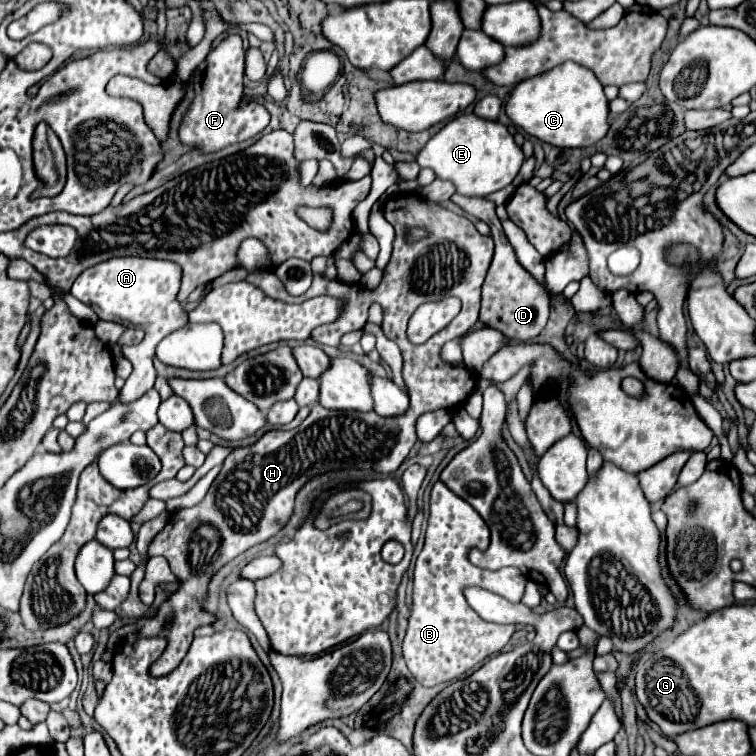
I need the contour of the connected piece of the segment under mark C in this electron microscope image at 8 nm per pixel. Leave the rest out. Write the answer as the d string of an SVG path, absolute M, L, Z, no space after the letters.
M574 61L518 83L506 103L506 113L516 127L556 147L590 147L604 139L610 129L610 107L604 87L590 69Z

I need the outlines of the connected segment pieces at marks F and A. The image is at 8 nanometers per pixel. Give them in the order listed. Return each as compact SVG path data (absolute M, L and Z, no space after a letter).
M226 35L218 47L214 47L206 61L200 65L200 83L194 89L194 105L188 107L182 125L180 125L180 141L184 145L190 145L192 149L200 153L214 153L228 145L242 143L246 139L252 139L260 131L264 131L270 123L270 113L264 105L256 101L244 103L244 83L242 73L250 81L262 81L266 73L267 65L264 63L262 51L258 47L246 49L246 61L244 61L244 47L240 35Z
M116 257L104 263L98 263L80 273L74 281L70 293L82 303L90 305L94 313L104 321L118 321L128 327L144 329L142 343L134 347L122 347L122 353L134 365L132 375L126 379L126 385L120 389L118 401L138 401L146 391L154 387L156 371L152 367L154 349L162 337L168 333L182 329L188 325L188 313L176 301L176 293L180 287L180 265L172 261L156 261L142 257Z

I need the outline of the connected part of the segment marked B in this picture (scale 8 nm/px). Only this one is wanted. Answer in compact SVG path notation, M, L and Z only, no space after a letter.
M436 481L430 493L426 541L414 569L414 603L404 637L406 665L422 683L414 691L416 697L422 697L422 693L435 697L451 682L470 676L484 665L486 657L500 653L516 631L516 625L496 625L484 621L476 611L472 611L464 597L466 587L482 587L514 603L518 603L524 595L526 577L520 569L486 571L468 561L468 547L485 551L489 544L490 531L480 513L476 513L476 509L464 499L456 497L456 493L452 493L442 481Z

